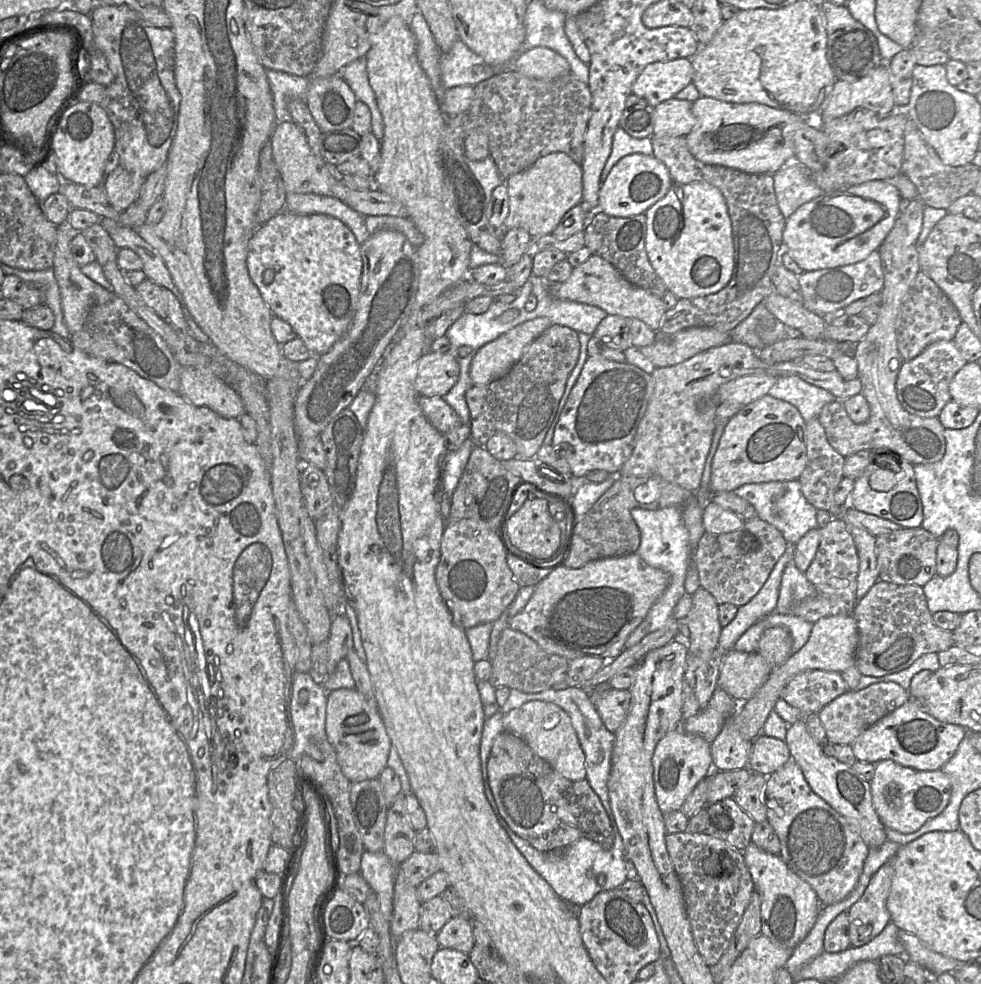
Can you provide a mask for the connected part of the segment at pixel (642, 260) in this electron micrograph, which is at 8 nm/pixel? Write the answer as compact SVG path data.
M602 211L591 213L584 228L585 245L592 255L610 262L632 285L642 288L659 298L666 286L652 268L645 250L646 219L644 214L630 217L613 217Z

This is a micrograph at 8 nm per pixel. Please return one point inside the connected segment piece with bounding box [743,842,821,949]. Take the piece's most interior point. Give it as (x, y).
(789, 908)

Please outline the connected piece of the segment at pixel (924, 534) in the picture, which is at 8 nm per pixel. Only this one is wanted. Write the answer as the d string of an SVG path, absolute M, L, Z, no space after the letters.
M922 527L901 528L875 536L879 580L898 585L923 587L936 574L936 554L939 539Z

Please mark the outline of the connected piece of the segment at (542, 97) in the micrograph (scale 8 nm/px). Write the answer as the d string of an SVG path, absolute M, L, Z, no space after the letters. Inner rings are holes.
M513 70L476 84L474 91L473 102L467 110L457 115L444 116L444 129L439 142L443 183L473 245L501 256L500 236L504 227L493 228L489 224L487 197L466 163L465 137L472 131L481 132L487 137L490 157L503 179L527 169L538 158L552 152L563 152L581 166L591 93L588 86L572 74L541 80Z

